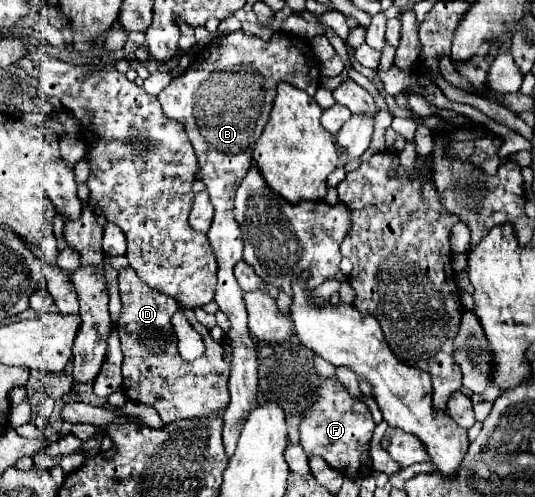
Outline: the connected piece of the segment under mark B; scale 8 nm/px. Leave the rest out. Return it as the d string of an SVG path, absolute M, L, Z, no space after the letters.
M235 31L229 35L219 35L215 37L209 45L205 45L197 59L189 65L189 69L175 77L171 81L171 85L167 85L159 95L159 103L163 107L163 111L167 113L167 117L177 119L185 125L189 141L195 149L197 161L199 161L199 173L197 179L201 179L207 185L207 191L211 195L211 203L215 207L215 217L211 223L211 229L207 233L215 255L217 255L217 263L219 263L219 271L217 271L217 293L215 293L215 301L219 305L219 309L229 317L231 321L231 331L227 333L231 337L231 341L235 341L235 353L233 353L233 365L231 365L231 375L229 375L229 393L231 393L231 401L223 413L225 419L225 429L223 429L223 445L225 445L225 453L227 457L231 457L235 453L237 447L237 439L241 433L241 427L245 423L245 417L257 409L257 349L251 341L249 329L247 329L247 311L243 309L243 293L241 287L237 285L235 277L233 277L233 267L235 263L241 259L243 255L243 241L241 241L241 231L239 231L239 223L233 217L233 197L235 191L239 187L239 183L245 179L247 171L251 169L251 149L255 145L255 141L259 139L263 127L269 121L269 113L273 109L273 101L277 95L277 83L287 81L297 89L303 89L307 95L315 95L317 87L319 87L319 59L315 57L309 41L305 39L297 39L285 33L273 33L271 39L263 41L261 37L243 33L243 31Z

